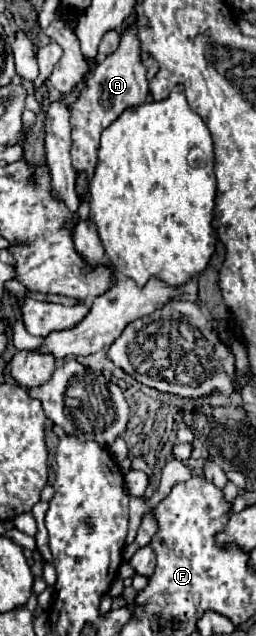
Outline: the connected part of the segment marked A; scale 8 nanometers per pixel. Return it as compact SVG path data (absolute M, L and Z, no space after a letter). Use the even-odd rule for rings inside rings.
M128 27L120 39L120 47L116 53L104 57L94 75L88 77L86 91L78 97L78 101L70 107L70 123L72 123L72 165L76 171L84 171L88 181L94 175L94 167L98 165L98 139L100 133L126 111L126 107L138 107L146 103L148 97L148 81L146 69L140 63L140 45L134 35L134 29Z

